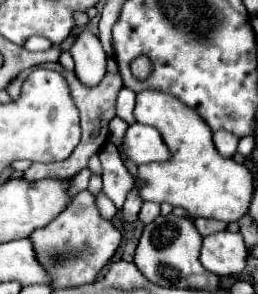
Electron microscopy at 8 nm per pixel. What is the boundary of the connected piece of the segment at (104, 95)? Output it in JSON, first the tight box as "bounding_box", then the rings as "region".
{"bounding_box":[25,64,123,182],"region":[[[53,64],[53,68],[55,68],[57,72],[61,72],[61,74],[65,76],[65,80],[69,82],[69,86],[71,86],[73,100],[75,100],[75,104],[77,104],[77,108],[79,108],[79,112],[81,112],[83,136],[81,136],[79,146],[75,148],[75,152],[73,152],[67,160],[63,160],[63,162],[51,162],[51,164],[33,162],[31,168],[25,170],[25,178],[27,178],[29,182],[35,182],[35,180],[41,180],[41,178],[47,178],[47,176],[49,176],[49,178],[63,178],[63,180],[67,180],[67,178],[73,178],[73,176],[75,176],[77,172],[81,172],[83,168],[87,168],[89,158],[91,158],[93,154],[97,154],[97,152],[101,150],[101,146],[107,142],[107,136],[109,136],[109,128],[107,128],[107,126],[109,126],[109,120],[115,116],[115,100],[117,100],[119,90],[123,88],[123,82],[121,82],[119,74],[107,72],[99,86],[87,88],[87,86],[83,86],[83,84],[77,80],[77,76],[75,76],[73,72],[61,68],[59,64]]]}

